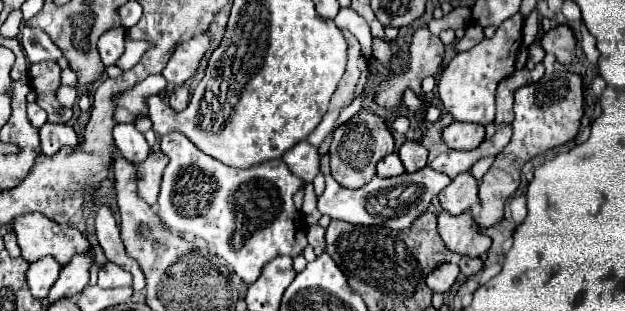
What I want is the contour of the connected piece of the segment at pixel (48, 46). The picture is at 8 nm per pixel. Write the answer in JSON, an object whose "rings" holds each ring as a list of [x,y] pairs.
{"rings":[[[25,25],[19,37],[21,37],[21,45],[31,63],[57,61],[63,55],[61,49],[51,41],[49,35],[40,29]]]}

